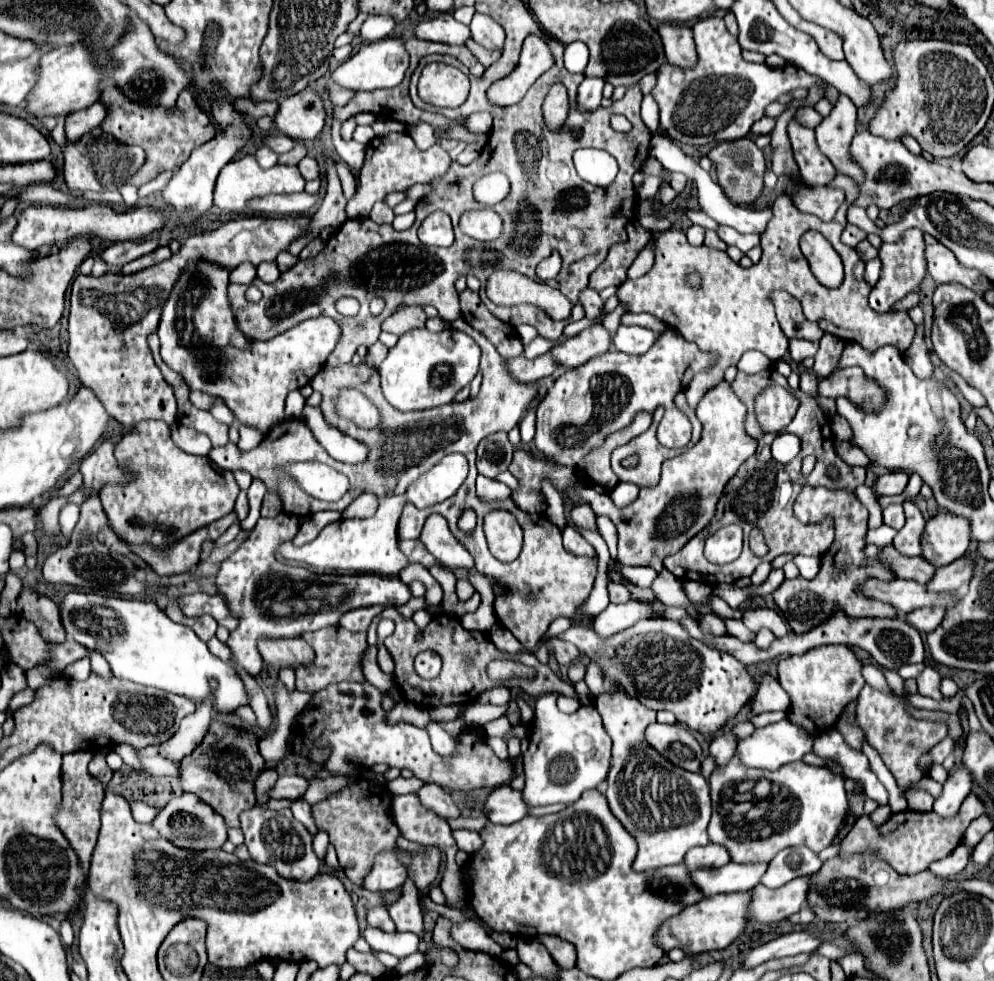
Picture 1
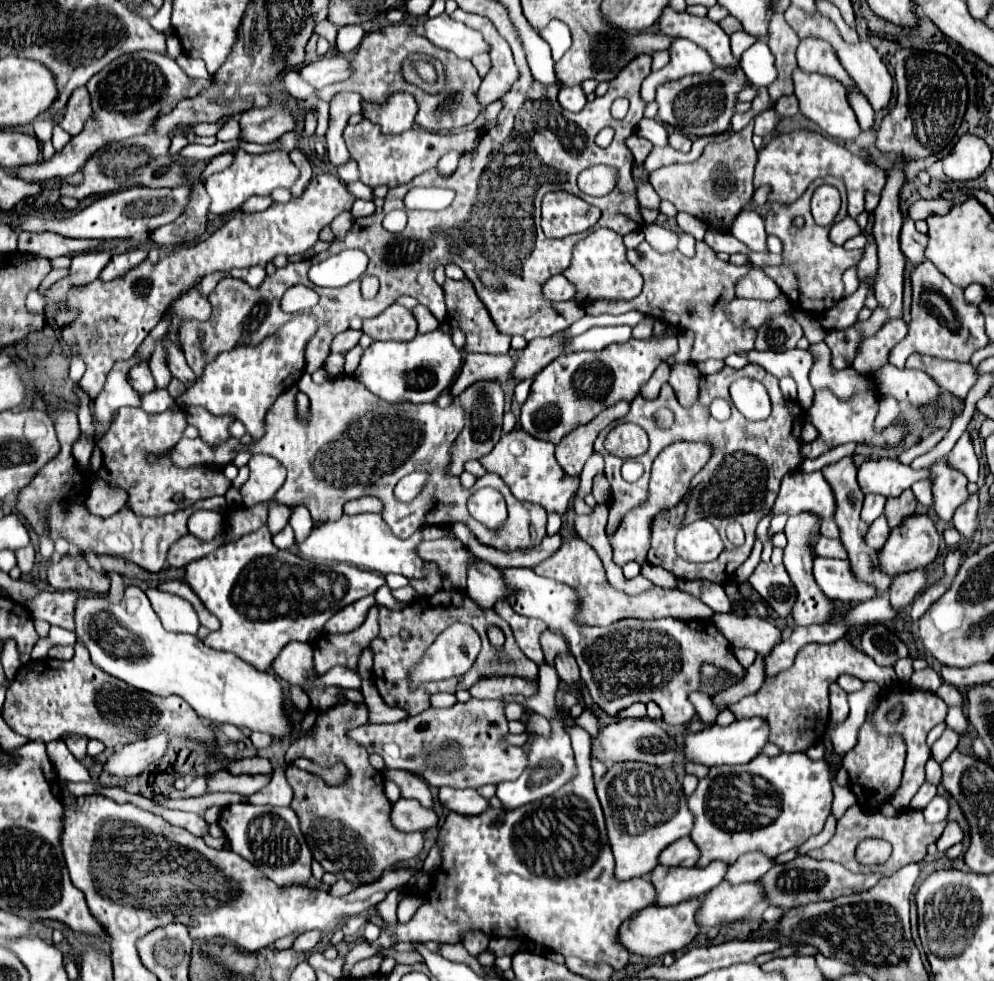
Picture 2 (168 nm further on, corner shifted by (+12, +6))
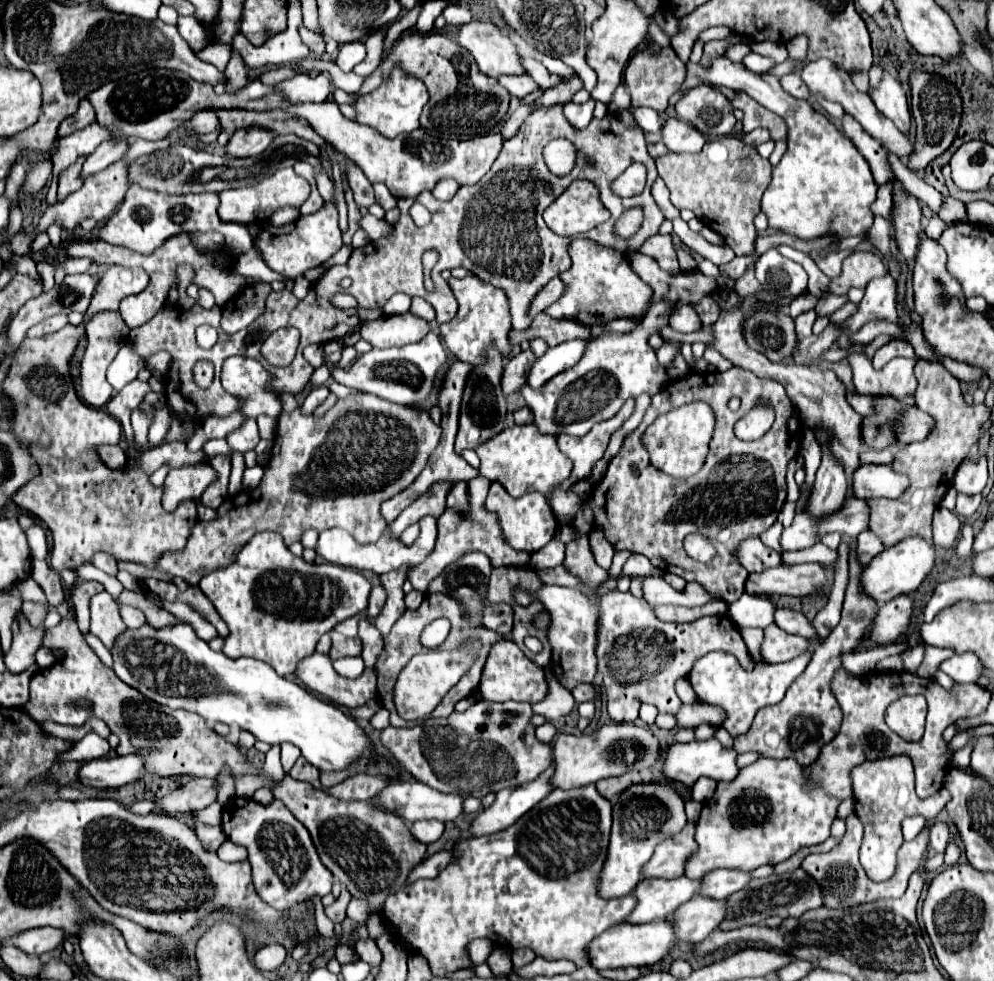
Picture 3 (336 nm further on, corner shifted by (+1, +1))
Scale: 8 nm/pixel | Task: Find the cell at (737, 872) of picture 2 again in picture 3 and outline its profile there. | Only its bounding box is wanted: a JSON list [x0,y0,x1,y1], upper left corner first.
[702,869,752,899]

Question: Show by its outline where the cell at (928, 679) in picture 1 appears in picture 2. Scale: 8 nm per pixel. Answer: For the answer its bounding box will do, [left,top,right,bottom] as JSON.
[945,708,969,736]

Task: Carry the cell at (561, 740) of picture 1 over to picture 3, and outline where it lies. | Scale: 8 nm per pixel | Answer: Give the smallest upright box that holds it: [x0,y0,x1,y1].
[472,763,556,835]

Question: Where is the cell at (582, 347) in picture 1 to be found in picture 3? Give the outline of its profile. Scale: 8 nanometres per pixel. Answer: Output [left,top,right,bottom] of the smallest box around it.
[502,349,536,395]

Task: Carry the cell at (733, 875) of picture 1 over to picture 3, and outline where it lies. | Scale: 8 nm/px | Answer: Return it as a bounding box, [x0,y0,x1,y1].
[628,879,702,923]

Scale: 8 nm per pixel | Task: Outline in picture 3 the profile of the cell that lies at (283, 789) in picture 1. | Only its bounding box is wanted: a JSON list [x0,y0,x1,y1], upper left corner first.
[160,779,220,813]

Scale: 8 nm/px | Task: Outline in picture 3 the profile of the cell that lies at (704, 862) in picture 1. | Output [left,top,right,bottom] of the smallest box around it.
[644,823,698,879]

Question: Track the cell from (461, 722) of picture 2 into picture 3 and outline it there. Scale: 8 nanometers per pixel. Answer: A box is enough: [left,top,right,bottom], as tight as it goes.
[380,701,552,797]

